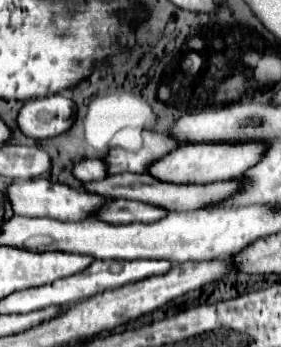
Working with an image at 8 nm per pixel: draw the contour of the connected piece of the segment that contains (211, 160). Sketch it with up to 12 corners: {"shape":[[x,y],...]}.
{"shape":[[197,143],[157,159],[165,183],[229,181],[265,153],[257,143]]}

